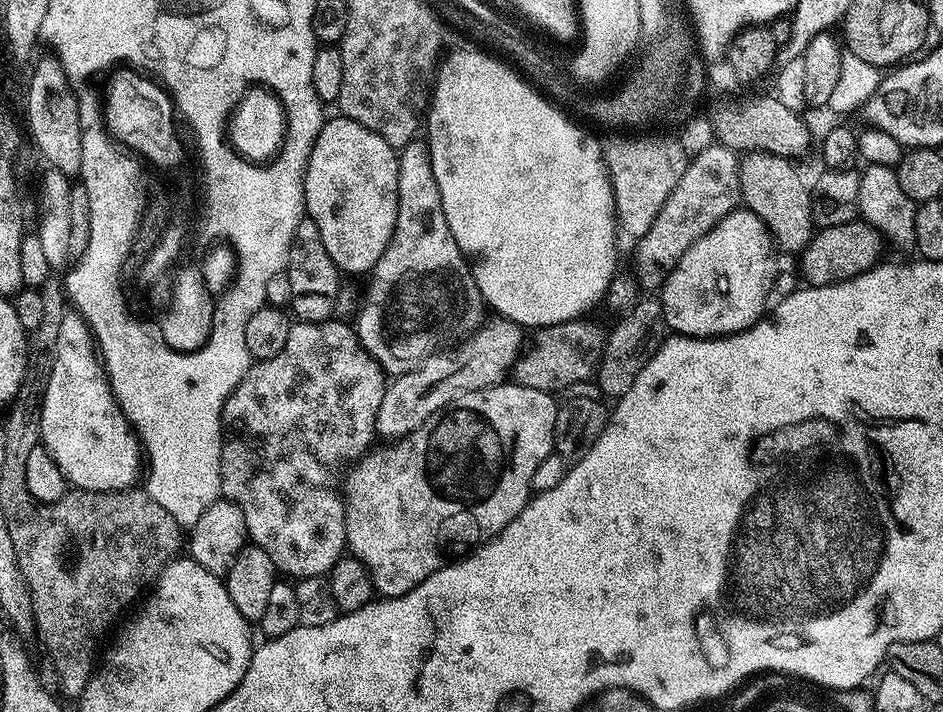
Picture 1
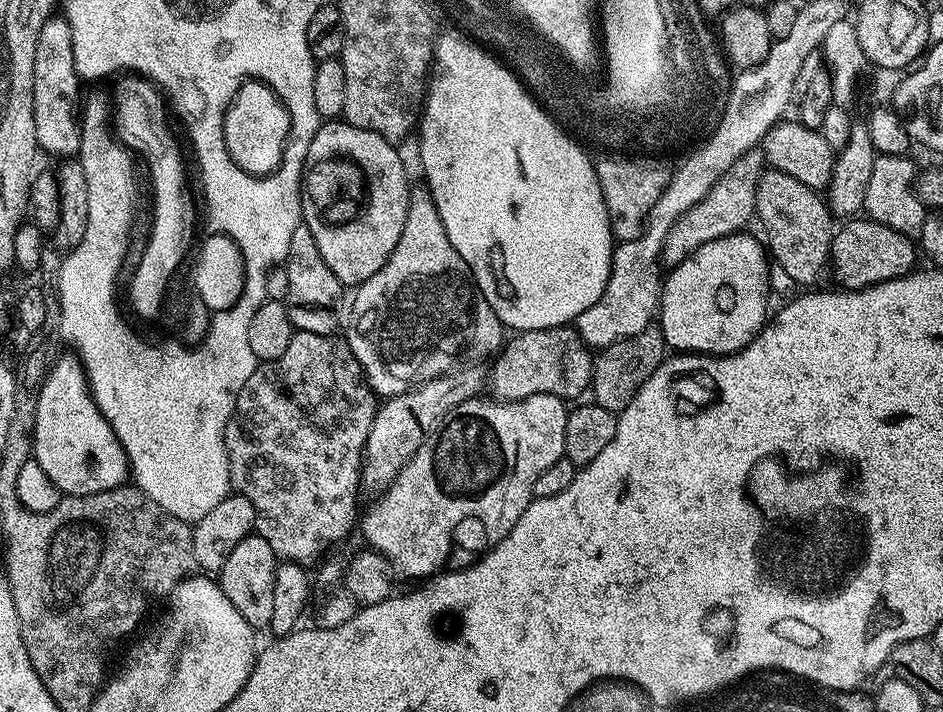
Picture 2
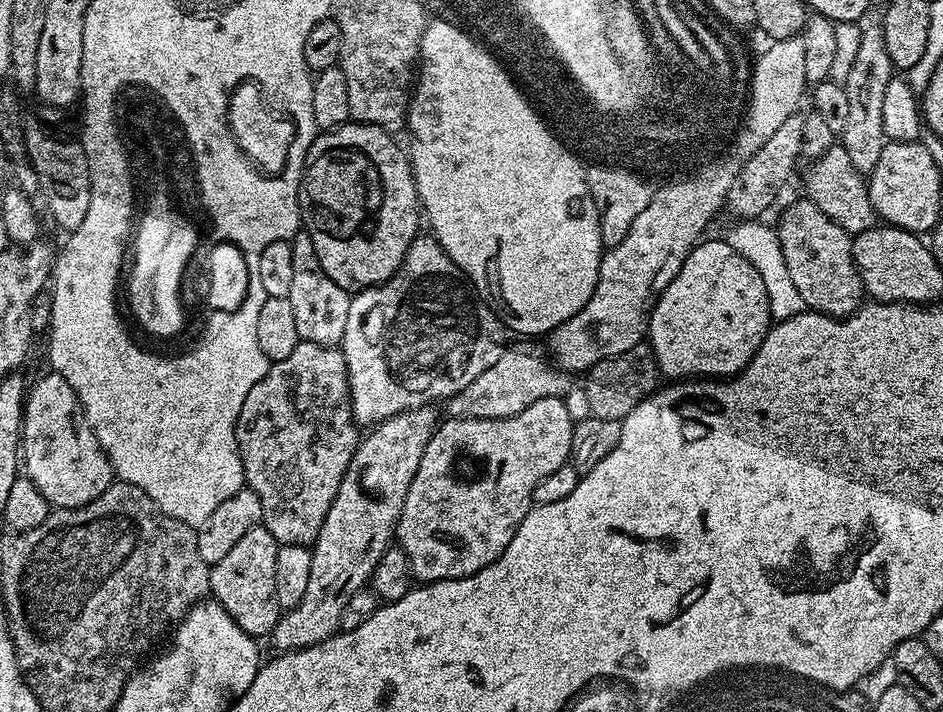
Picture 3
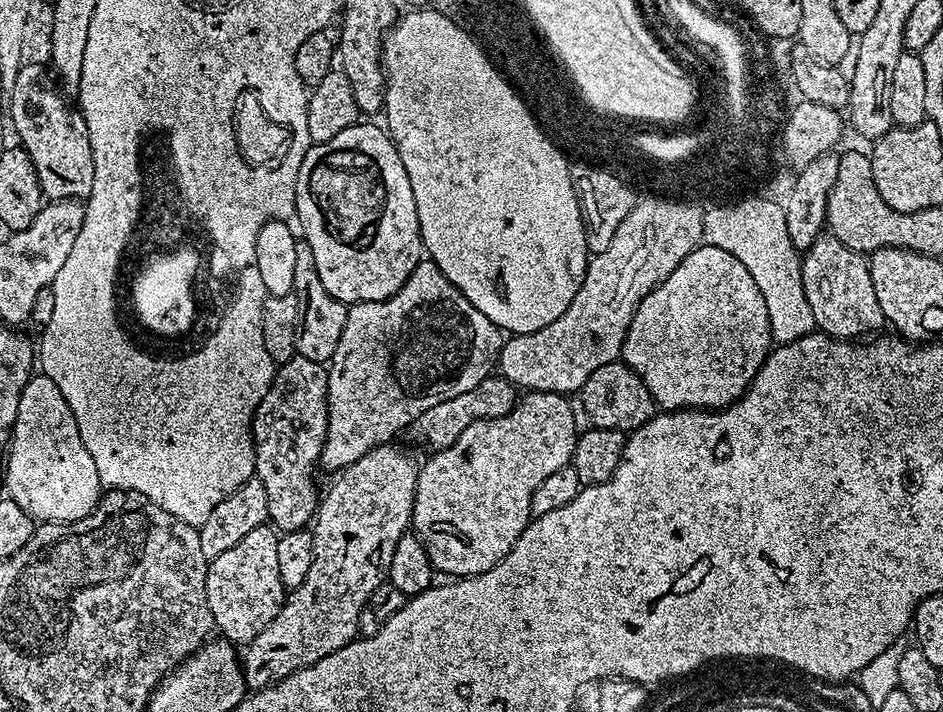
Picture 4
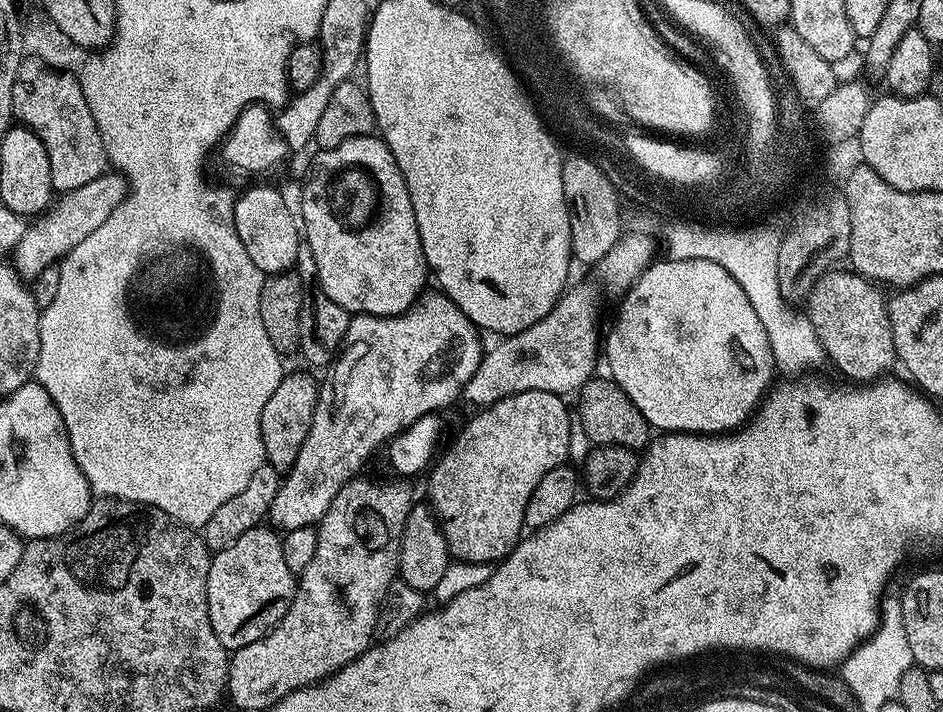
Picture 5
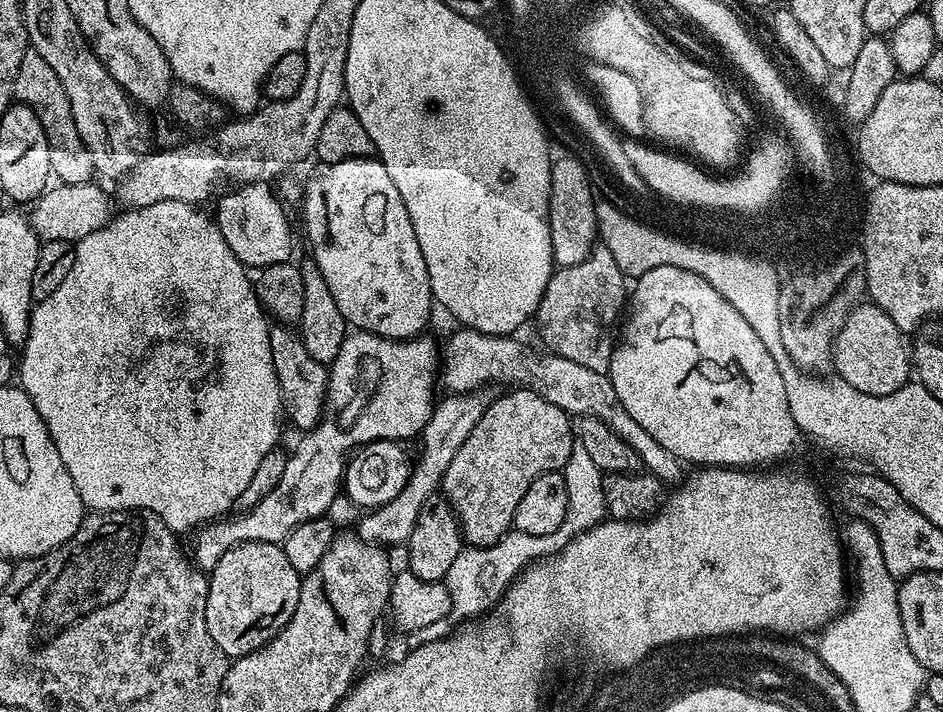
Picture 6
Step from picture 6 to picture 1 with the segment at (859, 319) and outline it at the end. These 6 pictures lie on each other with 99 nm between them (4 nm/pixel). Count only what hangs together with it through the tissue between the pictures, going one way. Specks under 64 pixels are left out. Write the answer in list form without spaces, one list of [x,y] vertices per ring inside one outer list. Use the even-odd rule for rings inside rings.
[[[757,150],[745,151],[738,161],[740,164],[740,198],[743,207],[750,209],[750,211],[762,218],[765,226],[772,233],[775,247],[781,253],[793,252],[793,254],[798,254],[802,252],[814,235],[812,194],[809,185],[807,183],[804,185],[799,170],[792,165],[795,163],[789,157],[771,156],[769,152],[759,152]]]

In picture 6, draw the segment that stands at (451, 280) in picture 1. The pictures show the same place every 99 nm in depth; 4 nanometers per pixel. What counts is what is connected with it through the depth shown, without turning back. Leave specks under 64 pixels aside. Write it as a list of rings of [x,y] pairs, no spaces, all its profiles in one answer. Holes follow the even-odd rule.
[[[359,330],[353,331],[351,334],[344,337],[342,342],[342,350],[338,350],[338,358],[334,358],[334,362],[330,365],[328,373],[328,399],[324,402],[324,414],[320,417],[316,427],[309,428],[303,433],[304,436],[296,444],[296,449],[291,449],[288,461],[286,462],[286,471],[282,474],[282,479],[278,482],[278,486],[274,486],[274,490],[270,490],[270,494],[266,494],[266,498],[262,498],[262,502],[258,502],[258,506],[241,511],[240,516],[233,515],[231,518],[221,518],[215,522],[209,522],[195,533],[196,536],[196,556],[194,552],[194,563],[197,568],[201,570],[211,570],[218,562],[218,558],[222,558],[222,554],[226,554],[226,550],[230,550],[235,544],[242,542],[250,542],[257,540],[258,542],[270,542],[271,544],[283,545],[284,539],[291,534],[294,529],[302,522],[310,522],[314,518],[325,515],[329,510],[328,507],[336,500],[336,495],[341,495],[342,481],[344,478],[344,471],[348,465],[349,457],[362,448],[365,444],[372,443],[375,440],[393,440],[397,442],[407,442],[406,440],[419,437],[420,433],[424,431],[426,422],[430,422],[432,417],[432,410],[438,403],[438,395],[436,396],[436,384],[438,388],[438,373],[442,368],[442,352],[434,341],[428,337],[428,334],[421,334],[415,336],[412,340],[391,340],[385,336],[379,336],[373,332],[361,332]]]

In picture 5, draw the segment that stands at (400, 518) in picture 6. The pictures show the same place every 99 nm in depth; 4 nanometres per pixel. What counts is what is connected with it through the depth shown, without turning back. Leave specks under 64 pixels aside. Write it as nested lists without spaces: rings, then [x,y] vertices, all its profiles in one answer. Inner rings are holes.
[[[576,288],[565,291],[564,295],[534,326],[522,330],[516,336],[505,336],[492,349],[485,351],[478,362],[478,370],[466,382],[462,393],[463,399],[477,404],[477,409],[483,410],[489,404],[496,404],[502,398],[513,396],[519,392],[542,390],[553,392],[555,396],[564,396],[568,392],[575,393],[587,380],[593,379],[598,360],[598,336],[596,340],[596,292],[592,288]]]

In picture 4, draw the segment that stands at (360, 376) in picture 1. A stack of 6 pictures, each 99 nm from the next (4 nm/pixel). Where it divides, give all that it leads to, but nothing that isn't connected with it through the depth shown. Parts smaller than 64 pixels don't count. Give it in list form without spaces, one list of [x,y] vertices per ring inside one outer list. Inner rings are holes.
[[[299,354],[276,369],[272,385],[266,390],[252,420],[252,443],[256,446],[254,475],[266,486],[269,521],[281,533],[298,532],[313,523],[318,507],[316,468],[328,438],[328,368]]]

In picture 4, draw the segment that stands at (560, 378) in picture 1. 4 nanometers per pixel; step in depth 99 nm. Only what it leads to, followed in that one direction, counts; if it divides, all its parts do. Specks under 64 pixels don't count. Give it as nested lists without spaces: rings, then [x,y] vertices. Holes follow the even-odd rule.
[[[490,374],[482,382],[478,382],[474,390],[466,390],[466,394],[457,394],[454,398],[446,398],[446,402],[430,406],[430,409],[420,414],[414,423],[408,425],[406,436],[418,442],[425,439],[431,445],[431,449],[441,452],[446,450],[446,446],[454,446],[454,442],[458,442],[458,434],[462,434],[466,426],[479,420],[497,420],[510,414],[517,400],[517,389],[509,380],[505,380],[499,374]]]

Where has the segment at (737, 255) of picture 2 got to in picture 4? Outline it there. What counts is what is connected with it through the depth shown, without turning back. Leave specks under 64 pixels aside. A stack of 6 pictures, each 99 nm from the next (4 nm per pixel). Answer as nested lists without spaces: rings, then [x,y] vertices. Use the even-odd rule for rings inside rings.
[[[701,243],[634,310],[622,349],[623,363],[629,364],[646,382],[657,409],[698,408],[719,410],[739,400],[773,347],[766,298],[758,290],[750,270],[718,246]]]

